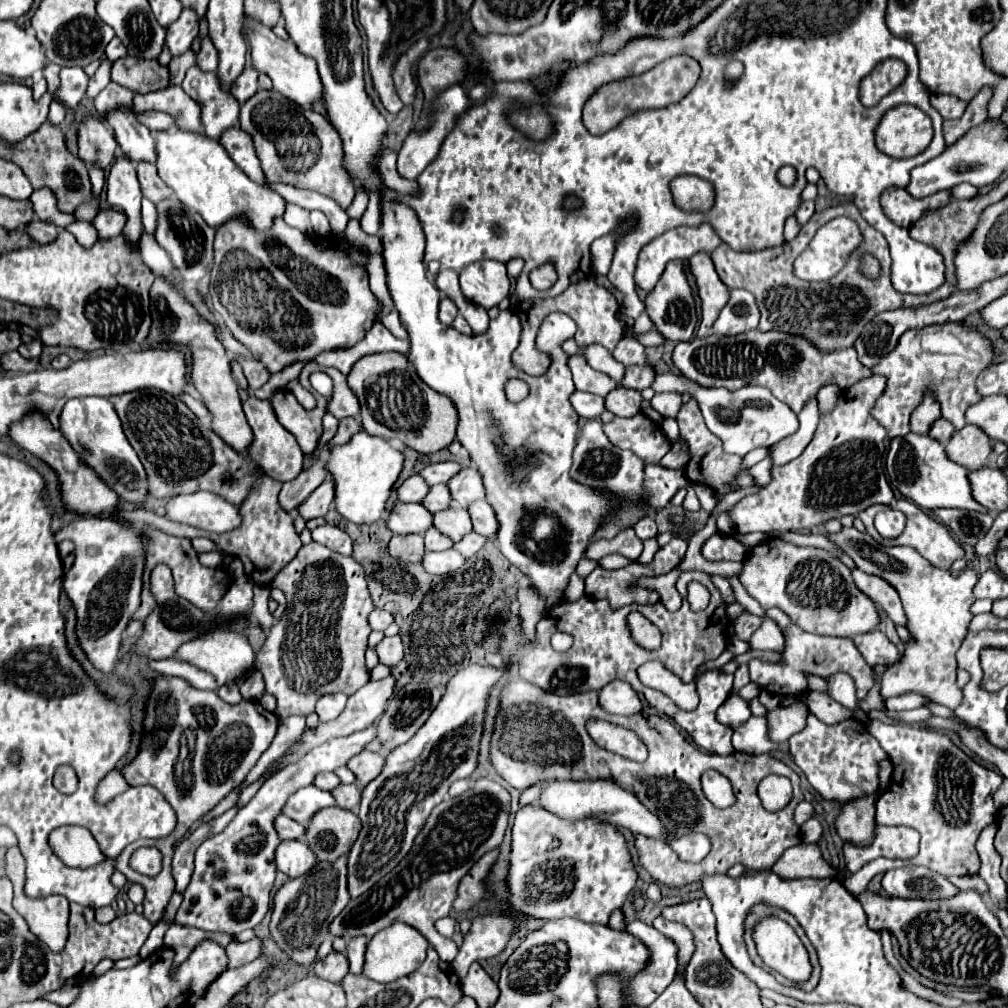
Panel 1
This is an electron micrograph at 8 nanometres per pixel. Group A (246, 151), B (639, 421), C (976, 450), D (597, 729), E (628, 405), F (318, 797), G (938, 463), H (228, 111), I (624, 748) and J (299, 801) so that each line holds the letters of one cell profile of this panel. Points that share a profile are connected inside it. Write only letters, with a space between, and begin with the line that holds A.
A
B
C
D I
E
F J
G
H

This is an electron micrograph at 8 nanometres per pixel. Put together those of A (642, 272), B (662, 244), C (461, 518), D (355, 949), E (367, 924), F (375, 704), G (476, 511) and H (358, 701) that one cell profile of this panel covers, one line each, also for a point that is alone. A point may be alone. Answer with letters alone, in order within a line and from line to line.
A B
C
D
E
F H
G

